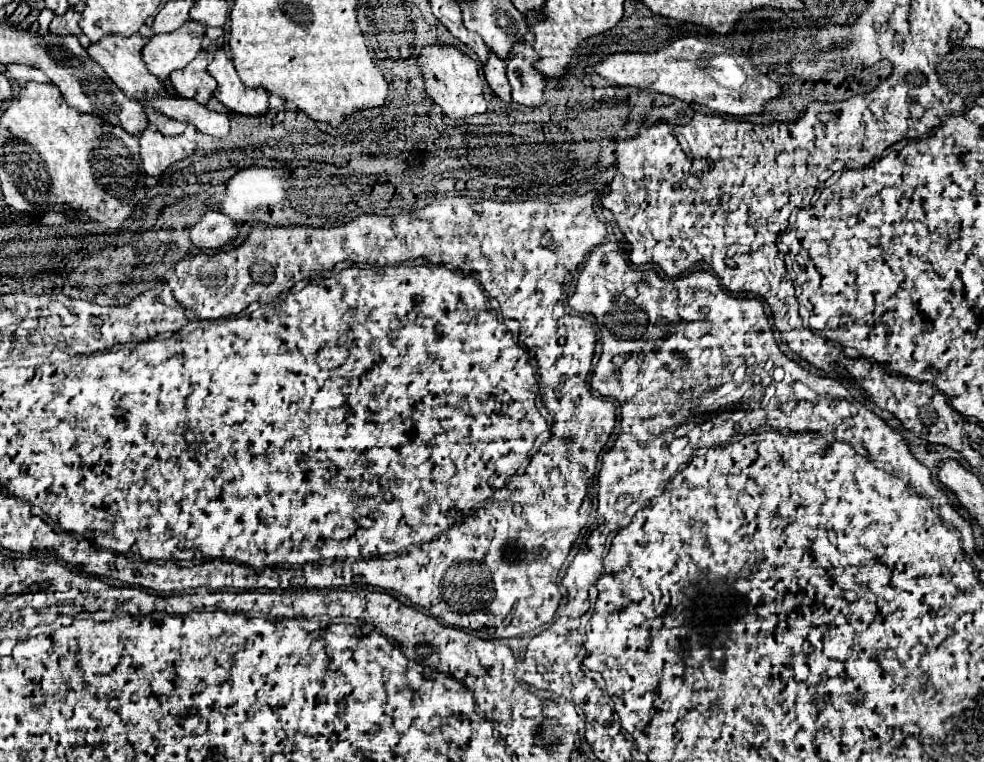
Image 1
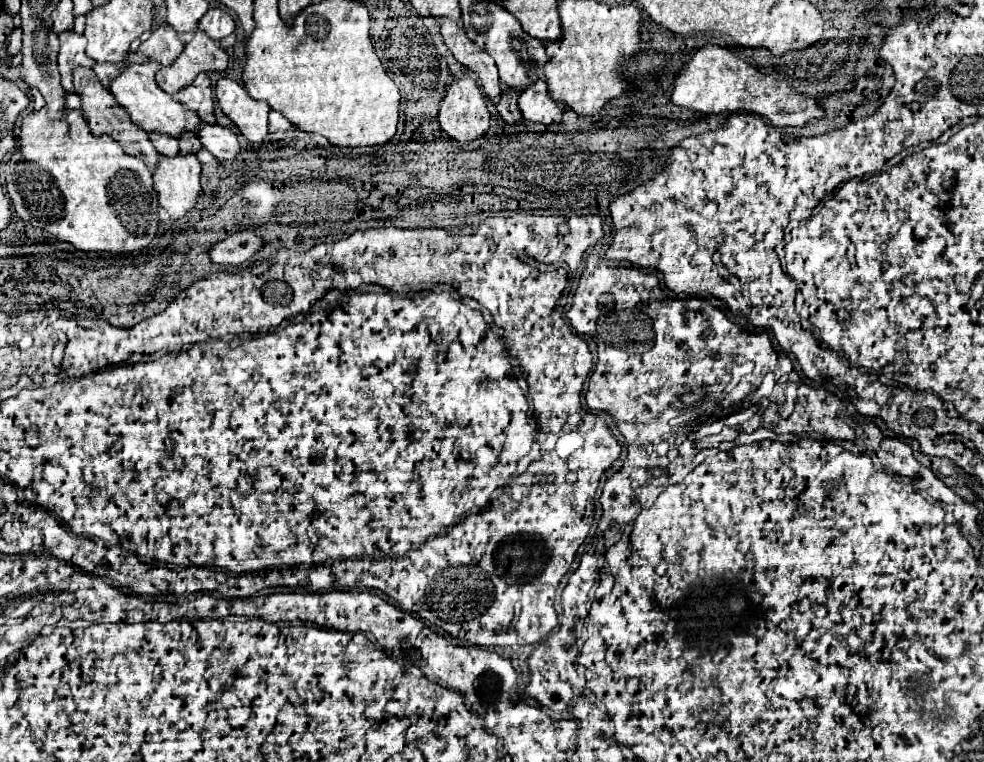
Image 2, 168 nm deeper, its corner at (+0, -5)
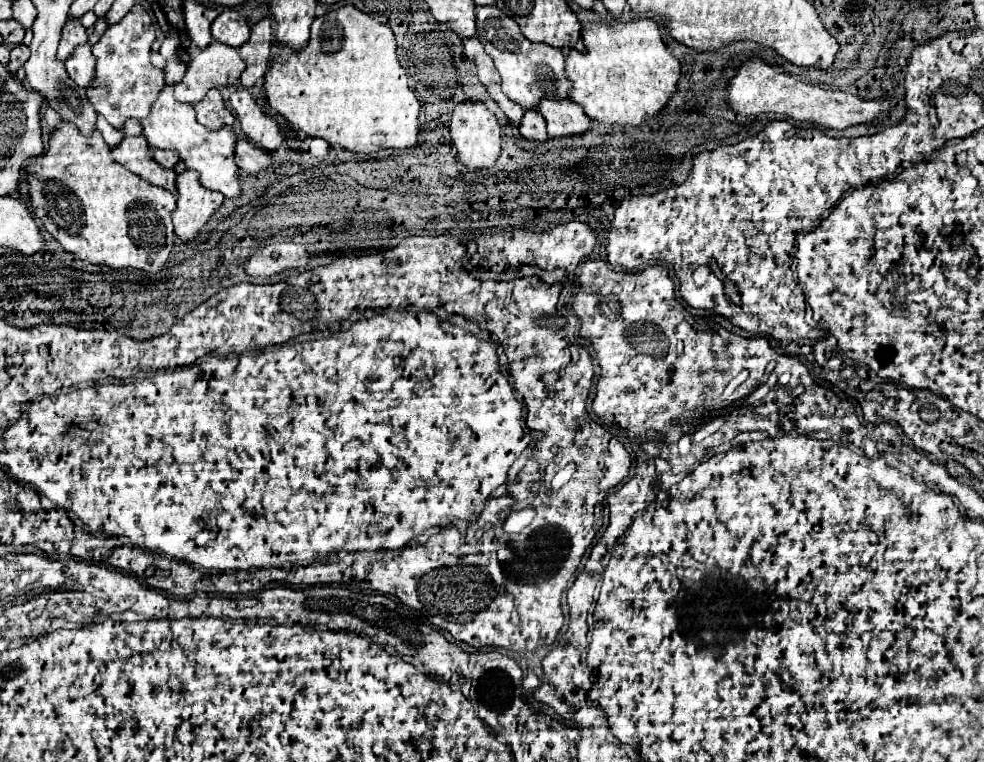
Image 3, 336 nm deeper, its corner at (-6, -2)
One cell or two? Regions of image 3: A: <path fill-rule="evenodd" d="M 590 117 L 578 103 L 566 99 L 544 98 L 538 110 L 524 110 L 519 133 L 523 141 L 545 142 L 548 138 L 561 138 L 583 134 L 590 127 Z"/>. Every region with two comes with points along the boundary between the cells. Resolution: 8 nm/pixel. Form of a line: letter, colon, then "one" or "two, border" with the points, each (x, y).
A: two, border (538, 110), (545, 122), (548, 137)

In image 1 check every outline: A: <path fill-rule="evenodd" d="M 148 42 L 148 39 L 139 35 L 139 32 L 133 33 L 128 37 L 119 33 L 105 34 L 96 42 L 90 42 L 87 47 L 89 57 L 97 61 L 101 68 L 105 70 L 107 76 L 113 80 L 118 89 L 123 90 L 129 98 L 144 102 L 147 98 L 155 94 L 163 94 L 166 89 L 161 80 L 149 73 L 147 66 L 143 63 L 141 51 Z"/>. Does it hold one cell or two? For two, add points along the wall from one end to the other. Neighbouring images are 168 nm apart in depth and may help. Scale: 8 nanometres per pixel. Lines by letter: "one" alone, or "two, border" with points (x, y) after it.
A: one

